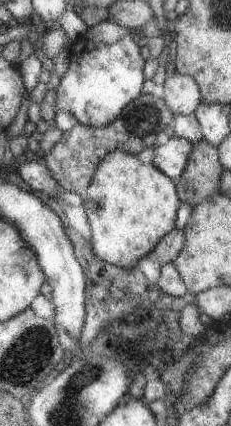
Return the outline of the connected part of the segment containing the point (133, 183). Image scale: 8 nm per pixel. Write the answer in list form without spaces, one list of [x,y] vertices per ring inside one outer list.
[[[122,151],[110,153],[97,166],[92,175],[92,182],[83,195],[83,208],[87,213],[91,227],[92,254],[111,267],[127,271],[136,267],[138,262],[153,251],[161,238],[176,229],[176,215],[181,203],[175,184],[176,182],[171,181],[152,164],[142,163],[135,155]]]

